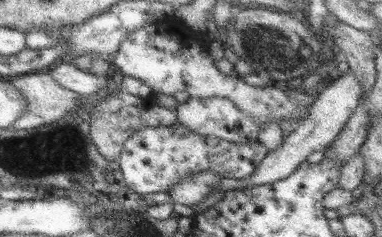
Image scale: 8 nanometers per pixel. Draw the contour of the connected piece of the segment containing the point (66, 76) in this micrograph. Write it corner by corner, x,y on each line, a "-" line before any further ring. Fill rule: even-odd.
72,62
61,63
47,74
54,78
54,82
58,82
58,86
62,86
66,90
72,90
79,96
90,96
93,92
107,88
108,74
94,76
86,70
78,70

